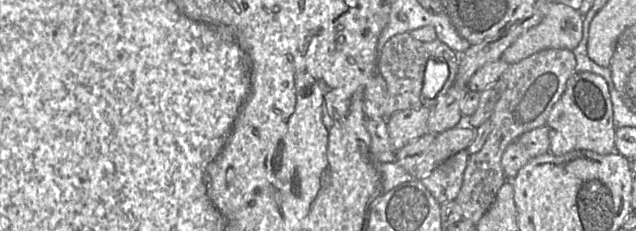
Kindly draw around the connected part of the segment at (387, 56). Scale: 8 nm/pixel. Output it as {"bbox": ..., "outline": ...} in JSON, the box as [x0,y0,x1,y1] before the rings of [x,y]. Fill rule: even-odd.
{"bbox":[377,32,460,119],"outline":[[[409,32],[399,33],[390,38],[384,45],[378,57],[377,73],[382,75],[387,85],[387,104],[385,119],[390,115],[411,108],[421,106],[433,107],[438,98],[428,96],[428,87],[424,84],[425,69],[429,60],[446,63],[449,68],[449,76],[437,96],[442,96],[455,83],[459,68],[460,54],[451,50],[438,39],[431,42],[422,42],[413,38]],[[424,85],[424,89],[423,89]]]}

